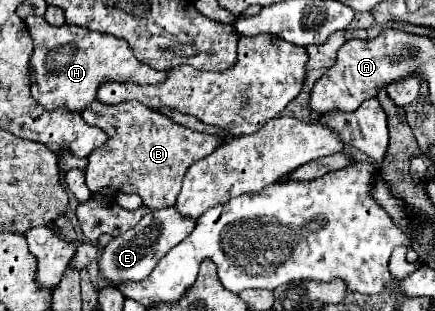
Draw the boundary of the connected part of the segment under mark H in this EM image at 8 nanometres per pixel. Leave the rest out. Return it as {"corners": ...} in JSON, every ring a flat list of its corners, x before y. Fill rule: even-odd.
{"corners":[[41,16,25,18,27,30,35,42,31,56,31,96,47,108,67,106,73,112,83,112,89,102,95,100,97,88,103,80,133,80,133,82,161,82,165,72,143,66,133,56,129,44,121,38,113,38,103,32,91,32,81,26,51,26]]}

